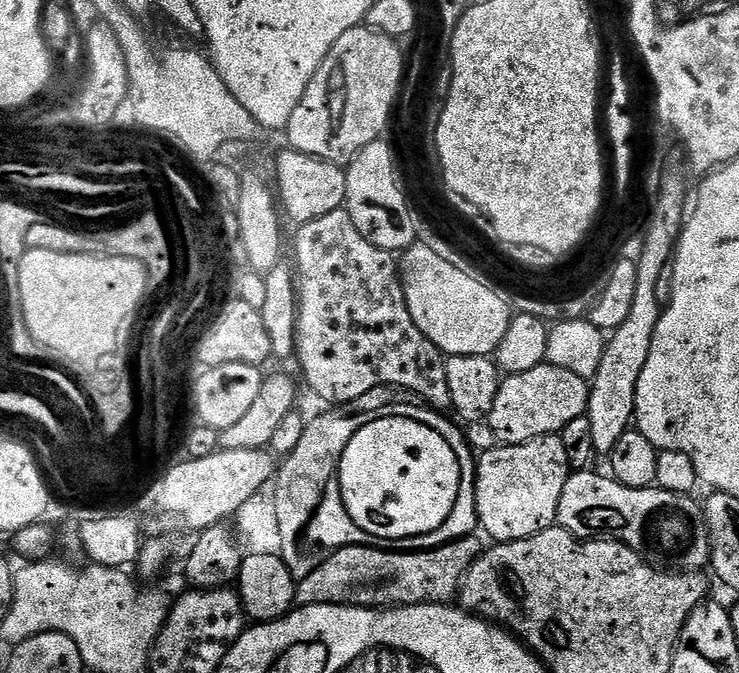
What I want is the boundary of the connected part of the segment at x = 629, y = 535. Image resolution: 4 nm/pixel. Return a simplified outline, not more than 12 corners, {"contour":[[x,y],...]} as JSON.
{"contour":[[611,475],[566,478],[556,524],[653,566],[704,570],[701,501]]}

